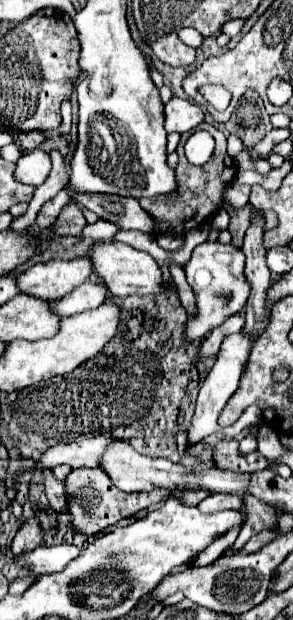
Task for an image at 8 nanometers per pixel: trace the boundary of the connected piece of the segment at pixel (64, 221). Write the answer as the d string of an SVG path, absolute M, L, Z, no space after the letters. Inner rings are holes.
M67 203L61 213L57 215L57 221L53 223L51 229L55 229L55 239L65 237L65 235L75 235L79 237L83 227L85 227L85 217L83 217L83 209L77 203Z

